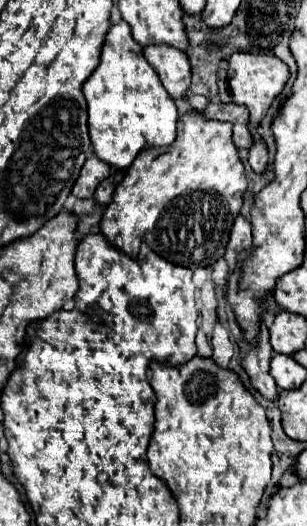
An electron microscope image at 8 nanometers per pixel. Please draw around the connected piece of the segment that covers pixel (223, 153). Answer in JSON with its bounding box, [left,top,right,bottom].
[101,110,247,268]

